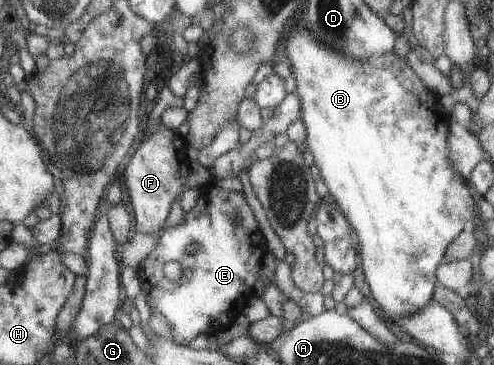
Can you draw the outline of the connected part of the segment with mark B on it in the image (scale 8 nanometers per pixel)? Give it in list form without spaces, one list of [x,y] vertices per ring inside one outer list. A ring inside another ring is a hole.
[[[300,26],[290,40],[284,46],[284,54],[290,61],[291,74],[296,82],[294,92],[298,93],[302,100],[302,117],[306,124],[306,150],[313,156],[313,162],[319,169],[327,188],[329,195],[335,199],[338,206],[350,218],[350,224],[354,226],[353,232],[358,235],[359,247],[362,248],[362,270],[368,285],[370,286],[371,295],[378,302],[380,309],[390,316],[397,323],[400,318],[414,316],[422,312],[428,304],[434,300],[434,292],[438,286],[437,272],[438,268],[445,262],[446,250],[448,250],[453,240],[461,234],[465,228],[468,228],[466,222],[474,224],[474,216],[478,218],[478,203],[474,189],[470,186],[468,179],[462,178],[454,170],[454,162],[450,158],[450,112],[444,109],[440,103],[440,96],[432,92],[418,76],[418,72],[410,66],[407,57],[398,56],[394,50],[386,54],[373,55],[366,60],[352,60],[348,56],[340,56],[334,52],[334,48],[328,48],[326,44],[320,44],[320,40],[314,36],[310,28]]]

